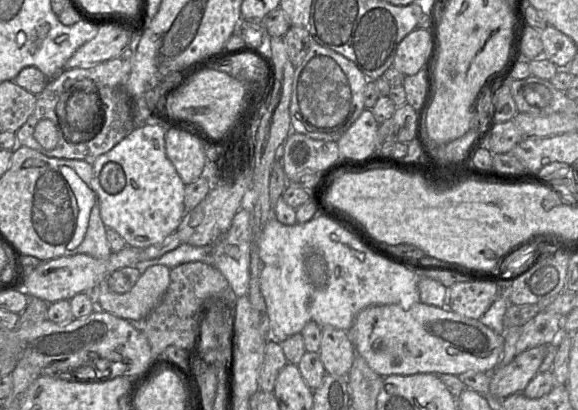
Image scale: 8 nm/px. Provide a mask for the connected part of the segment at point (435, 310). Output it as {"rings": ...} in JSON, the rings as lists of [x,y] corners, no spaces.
{"rings":[[[421,301],[409,309],[397,304],[369,306],[357,314],[347,332],[356,353],[382,377],[418,373],[458,376],[467,371],[491,373],[504,350],[503,336],[479,320]]]}

